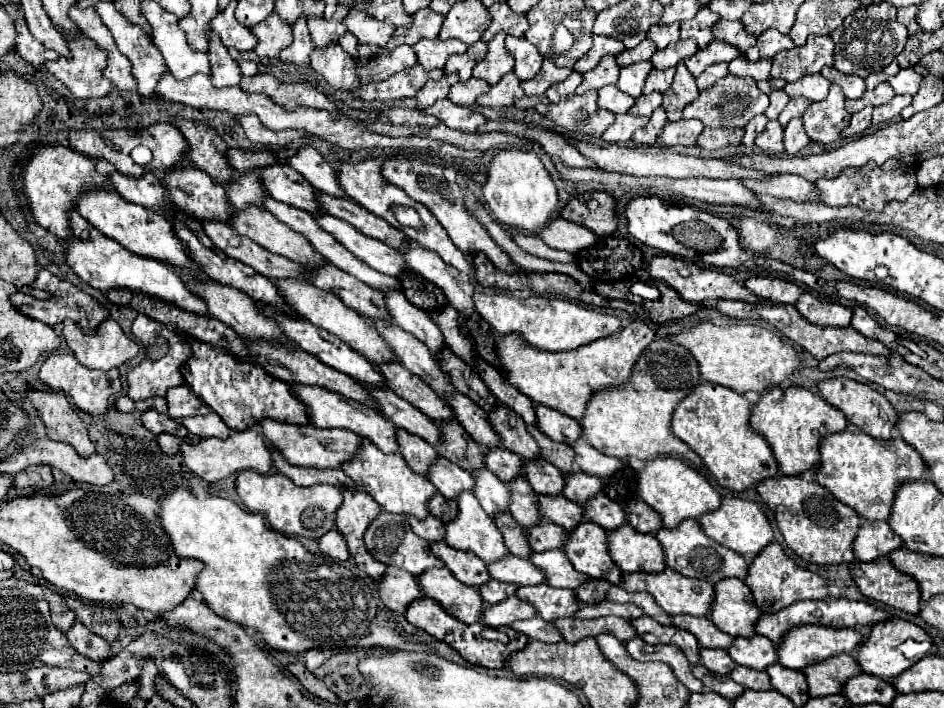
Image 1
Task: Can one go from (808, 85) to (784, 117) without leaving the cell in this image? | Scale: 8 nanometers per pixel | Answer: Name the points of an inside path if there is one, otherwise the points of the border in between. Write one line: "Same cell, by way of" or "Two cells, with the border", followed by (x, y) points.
Two cells, with the border (790, 98), (803, 97), (807, 98), (807, 100), (810, 100), (812, 103)

